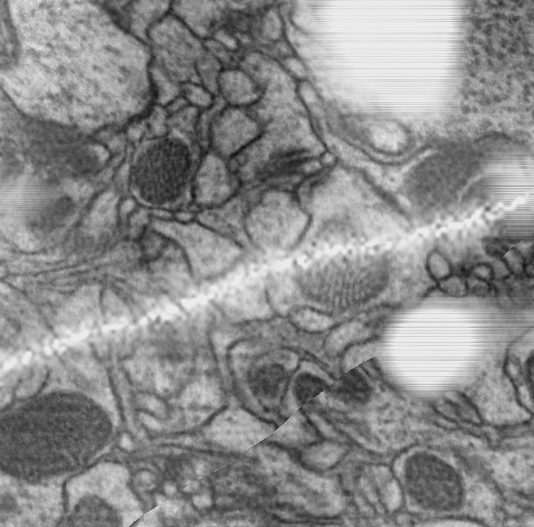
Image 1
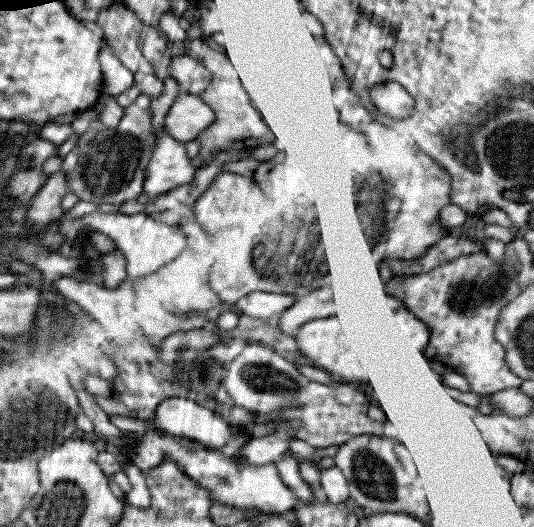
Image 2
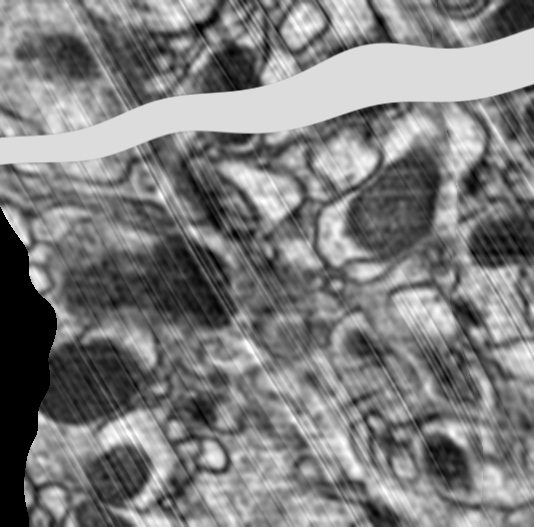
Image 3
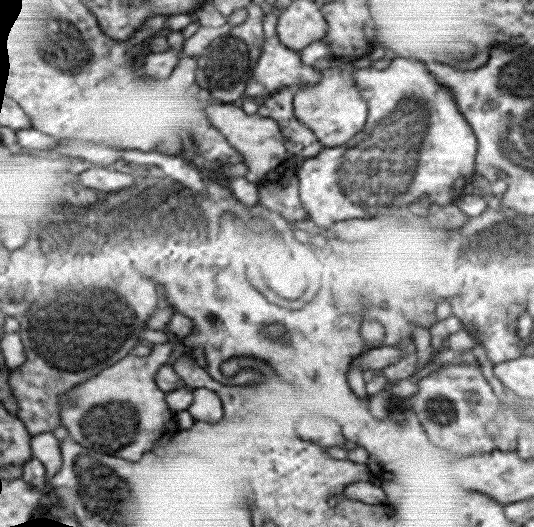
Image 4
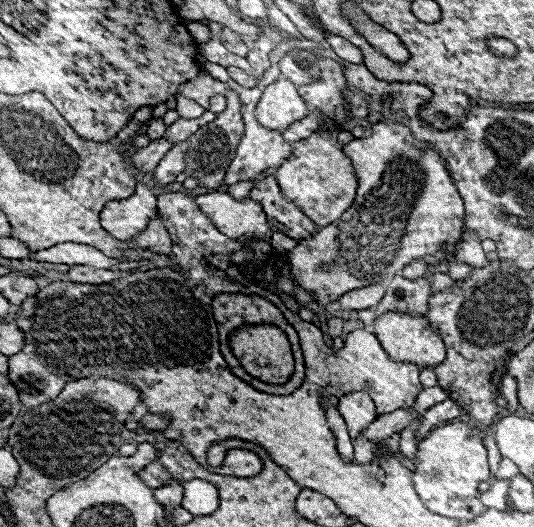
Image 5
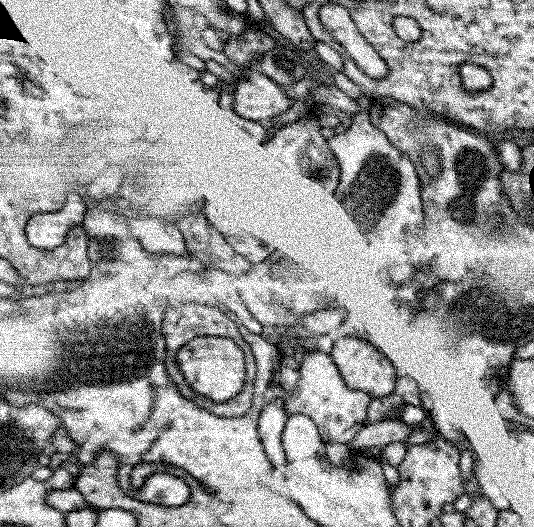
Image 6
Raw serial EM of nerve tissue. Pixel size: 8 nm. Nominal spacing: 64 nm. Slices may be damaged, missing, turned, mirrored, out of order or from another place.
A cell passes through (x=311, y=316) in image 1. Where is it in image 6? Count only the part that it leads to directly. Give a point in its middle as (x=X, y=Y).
(x=320, y=323)

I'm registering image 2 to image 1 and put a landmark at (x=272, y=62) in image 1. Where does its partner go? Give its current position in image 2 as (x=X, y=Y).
(x=215, y=52)

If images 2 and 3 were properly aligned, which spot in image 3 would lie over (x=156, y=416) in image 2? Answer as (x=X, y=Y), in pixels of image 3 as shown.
(x=248, y=379)

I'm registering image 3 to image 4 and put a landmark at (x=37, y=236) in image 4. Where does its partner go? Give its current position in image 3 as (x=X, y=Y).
(x=55, y=286)

